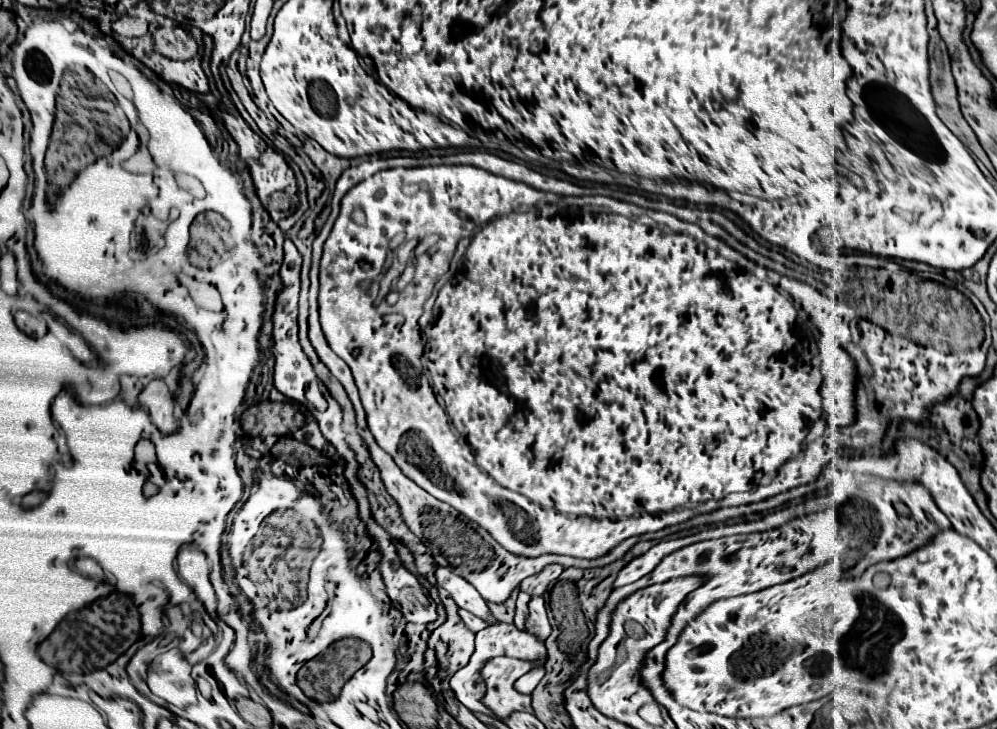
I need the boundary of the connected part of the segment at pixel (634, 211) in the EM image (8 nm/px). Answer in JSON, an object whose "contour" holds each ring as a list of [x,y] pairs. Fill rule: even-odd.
{"contour":[[[437,165],[437,167],[413,167],[413,169],[403,169],[403,167],[399,167],[399,169],[379,171],[377,175],[365,179],[365,183],[359,183],[357,187],[353,187],[353,191],[347,191],[347,193],[345,193],[345,199],[341,199],[341,213],[339,213],[339,217],[337,217],[337,221],[335,221],[335,225],[333,225],[333,229],[331,229],[327,241],[325,241],[325,249],[323,249],[323,257],[321,257],[321,267],[319,267],[319,283],[321,283],[321,285],[319,285],[319,319],[321,319],[323,333],[325,333],[327,341],[329,341],[329,347],[331,347],[331,349],[351,367],[351,371],[353,371],[355,383],[357,383],[357,387],[359,387],[361,403],[363,403],[365,413],[367,413],[369,431],[373,433],[373,437],[375,437],[375,441],[381,445],[381,449],[385,449],[385,451],[393,457],[393,461],[399,465],[399,469],[401,469],[411,481],[415,481],[419,487],[423,487],[427,493],[431,493],[431,495],[437,497],[439,501],[445,501],[445,503],[449,503],[451,507],[455,507],[455,509],[457,509],[459,513],[463,513],[469,521],[473,521],[473,523],[481,525],[483,529],[487,529],[497,543],[501,543],[507,551],[511,551],[511,553],[515,553],[515,555],[539,557],[539,555],[543,555],[543,553],[563,553],[563,555],[593,559],[593,557],[599,557],[599,555],[607,553],[609,549],[613,549],[619,541],[623,541],[623,539],[627,539],[627,537],[641,535],[641,533],[647,533],[647,531],[659,531],[659,529],[663,529],[663,527],[667,527],[667,525],[683,523],[683,521],[691,519],[693,515],[709,513],[709,511],[715,511],[715,509],[719,509],[719,507],[723,507],[723,505],[753,503],[753,501],[763,501],[763,499],[767,499],[767,497],[773,497],[773,493],[775,493],[775,489],[773,489],[775,481],[789,481],[789,483],[793,483],[791,487],[785,487],[785,491],[787,491],[787,489],[793,489],[793,487],[799,487],[799,485],[805,485],[805,483],[817,479],[817,475],[821,473],[823,465],[829,463],[829,459],[831,459],[831,457],[821,457],[819,451],[807,451],[807,449],[805,449],[805,451],[801,453],[801,443],[803,443],[805,435],[809,433],[809,429],[811,429],[811,425],[813,425],[813,421],[805,417],[805,391],[807,391],[807,403],[813,403],[813,405],[817,403],[817,407],[819,407],[819,409],[817,409],[817,411],[819,411],[819,417],[821,417],[821,397],[823,397],[823,411],[825,411],[825,405],[831,405],[831,403],[825,403],[825,395],[821,395],[823,375],[821,375],[821,371],[813,365],[813,359],[815,359],[815,355],[817,355],[817,347],[815,347],[811,329],[807,327],[807,331],[805,331],[805,321],[799,317],[797,307],[787,299],[787,295],[781,295],[781,293],[777,291],[777,289],[787,291],[793,299],[801,299],[801,307],[805,307],[805,291],[809,291],[809,287],[805,287],[805,283],[799,283],[799,281],[789,279],[789,277],[781,277],[781,275],[771,273],[771,271],[765,271],[765,277],[763,277],[763,275],[759,275],[757,265],[753,265],[747,257],[743,257],[741,253],[733,251],[733,249],[727,247],[723,241],[705,237],[705,233],[701,233],[701,229],[699,229],[697,225],[677,221],[677,219],[675,219],[673,215],[669,215],[669,213],[655,211],[655,217],[649,215],[649,213],[651,213],[649,209],[641,209],[641,207],[631,205],[631,203],[621,203],[621,201],[615,201],[615,199],[609,199],[609,197],[575,197],[575,207],[571,207],[569,201],[567,201],[565,197],[561,197],[561,195],[541,193],[541,191],[537,191],[537,189],[525,185],[525,183],[511,181],[511,179],[505,179],[505,177],[497,177],[497,175],[493,175],[493,173],[481,171],[481,169],[471,167],[471,165]],[[533,203],[537,203],[537,209],[521,209],[521,211],[517,211],[517,207],[533,207]],[[357,207],[361,207],[361,211],[365,213],[365,225],[357,225],[357,223],[353,221],[353,217],[351,217]],[[639,217],[651,217],[651,219],[655,219],[655,221],[653,221],[653,225],[651,225],[651,223],[647,225],[647,223],[641,223]],[[401,231],[407,233],[407,239],[413,239],[413,237],[423,239],[425,235],[437,233],[437,235],[439,235],[439,241],[437,241],[437,245],[429,247],[429,249],[417,259],[415,279],[413,279],[411,285],[407,287],[409,291],[405,291],[405,295],[409,295],[409,299],[413,302],[403,302],[399,300],[397,305],[389,305],[385,299],[379,301],[379,279],[377,279],[377,277],[381,277],[381,273],[383,273],[383,263],[385,263],[385,257],[389,254],[389,243],[391,243],[391,239],[393,239],[397,233],[401,233]],[[463,237],[473,237],[473,239],[471,239],[471,245],[469,245],[465,257],[461,259],[455,277],[439,291],[439,297],[437,297],[437,317],[439,317],[439,319],[437,319],[437,323],[435,323],[431,329],[425,329],[425,335],[429,337],[429,339],[425,339],[427,355],[431,355],[431,359],[433,359],[433,361],[429,361],[429,369],[425,371],[425,367],[427,367],[423,362],[425,361],[425,357],[423,357],[423,360],[420,358],[420,354],[423,355],[424,351],[424,341],[418,320],[423,313],[425,299],[431,295],[433,285],[439,281],[439,277],[449,269],[449,261],[451,261],[451,257],[453,257],[453,253],[455,253],[455,249],[457,249],[459,239],[463,239]],[[365,279],[373,279],[375,283],[373,283],[369,289],[361,289],[359,285],[361,285],[361,281],[365,281]],[[751,295],[753,295],[753,297],[759,297],[759,295],[765,297],[765,303],[761,301],[761,305],[753,305],[755,309],[759,307],[759,309],[765,309],[765,311],[747,311],[747,305],[745,305],[745,303],[749,303],[749,297],[751,297]],[[433,387],[435,387],[435,395],[437,395],[437,397],[443,397],[445,407],[441,407],[441,403],[437,403],[437,397],[433,397]],[[453,427],[465,437],[465,441],[467,441],[467,445],[471,447],[471,451],[469,451],[469,447],[463,447],[461,441],[453,435]],[[797,455],[799,455],[799,465],[793,467],[793,463],[789,463],[789,461],[797,461],[797,459],[795,459]],[[489,475],[495,475],[497,481],[517,481],[517,483],[521,483],[521,487],[501,487],[501,483],[493,483],[493,479],[489,479]],[[763,477],[771,477],[771,481],[769,481],[767,485],[763,485]],[[521,491],[533,493],[533,495],[537,495],[537,499],[533,499],[533,495],[525,495],[525,493],[521,493]]]}

